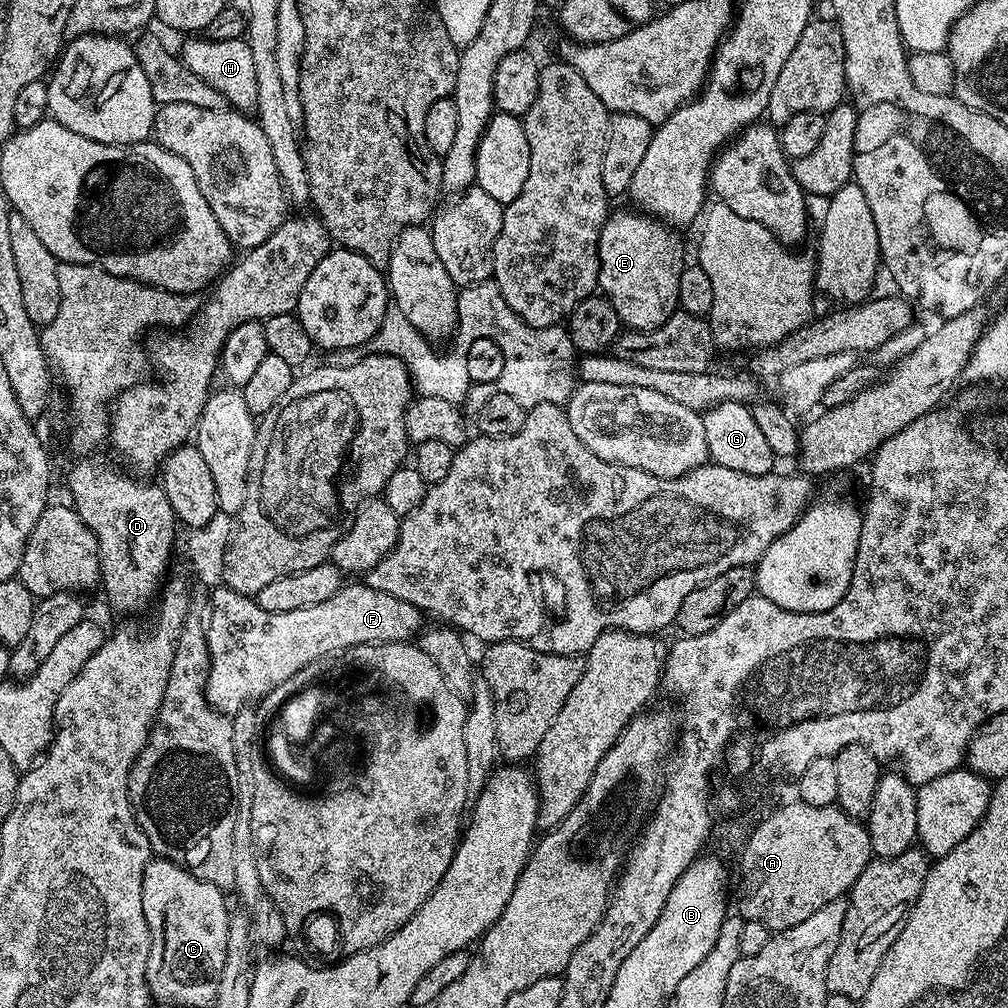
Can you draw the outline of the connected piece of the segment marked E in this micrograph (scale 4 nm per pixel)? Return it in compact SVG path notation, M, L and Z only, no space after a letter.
M639 210L613 211L602 226L598 242L599 291L618 310L625 329L652 332L678 311L678 278L686 266L684 244L677 229L651 218Z

